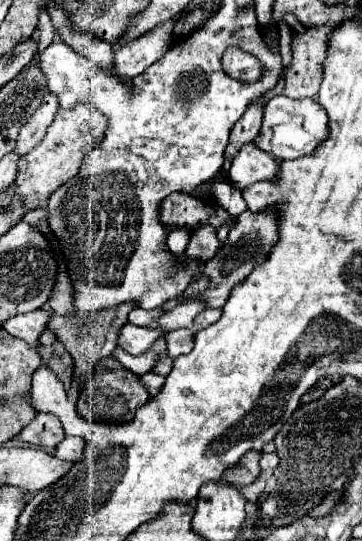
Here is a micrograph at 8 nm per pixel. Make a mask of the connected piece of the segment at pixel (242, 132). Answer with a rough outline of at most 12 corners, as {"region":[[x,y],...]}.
{"region":[[258,100],[234,124],[224,150],[234,160],[238,150],[256,138],[262,120]]}

